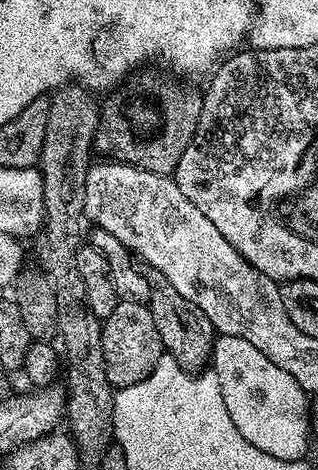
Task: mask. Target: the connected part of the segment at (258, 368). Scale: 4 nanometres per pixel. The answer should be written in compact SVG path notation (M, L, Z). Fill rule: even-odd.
M218 334L213 341L211 369L219 381L219 389L223 393L227 413L231 413L231 421L235 421L235 425L242 429L248 428L249 419L245 416L245 410L249 407L252 395L302 394L301 387L288 375L287 369L279 369L271 357L259 353L259 349L255 349L251 341L243 341L243 337Z

